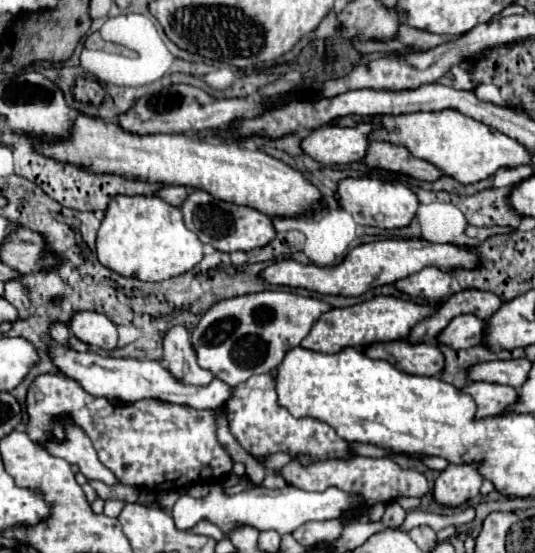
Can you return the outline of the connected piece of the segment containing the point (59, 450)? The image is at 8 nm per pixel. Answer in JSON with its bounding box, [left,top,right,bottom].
[44,426,118,486]

